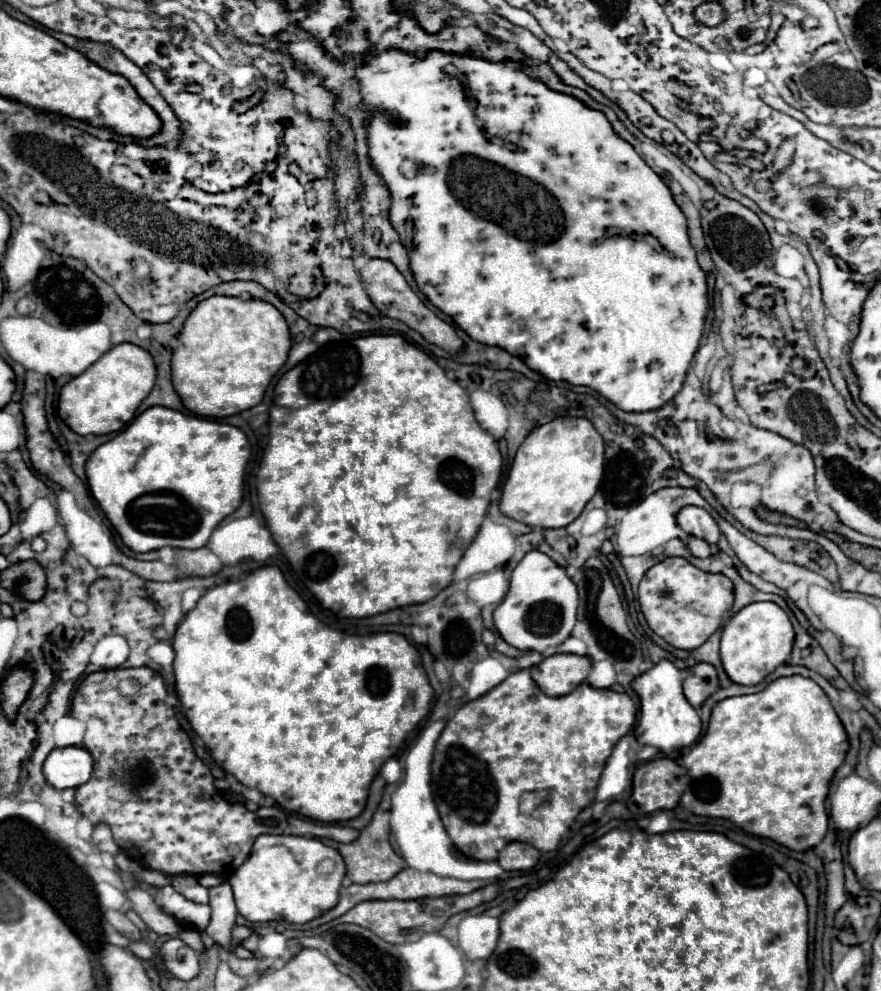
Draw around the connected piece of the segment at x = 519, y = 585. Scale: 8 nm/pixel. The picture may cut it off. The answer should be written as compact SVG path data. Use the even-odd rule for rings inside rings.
M529 551L515 567L509 593L495 609L493 619L497 631L511 647L543 653L547 647L561 645L571 635L575 627L577 603L577 587L567 577L565 569L545 553Z

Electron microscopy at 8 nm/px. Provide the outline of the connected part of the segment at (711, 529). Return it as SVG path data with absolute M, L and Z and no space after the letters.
M693 505L683 507L677 513L677 525L693 537L705 539L709 545L715 545L721 537L721 531L719 531L715 519L701 507L693 507Z

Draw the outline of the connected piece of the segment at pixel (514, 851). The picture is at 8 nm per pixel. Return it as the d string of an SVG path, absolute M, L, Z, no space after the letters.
M511 843L499 853L499 865L505 871L525 871L535 867L539 851L527 843Z

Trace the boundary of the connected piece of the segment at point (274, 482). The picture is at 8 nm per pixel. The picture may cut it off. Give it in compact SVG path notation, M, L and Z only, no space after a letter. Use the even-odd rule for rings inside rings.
M369 335L343 339L337 343L323 345L303 363L289 369L275 385L275 399L269 413L271 437L257 473L259 507L267 519L267 527L275 543L281 547L285 557L293 563L295 573L303 577L305 585L325 609L333 609L335 613L343 611L345 617L361 619L397 607L425 603L433 599L439 591L443 591L447 585L451 585L455 565L463 557L467 545L473 541L487 513L491 491L499 483L503 465L497 441L475 421L469 403L469 393L457 381L449 379L445 371L427 353L407 343L401 335Z

